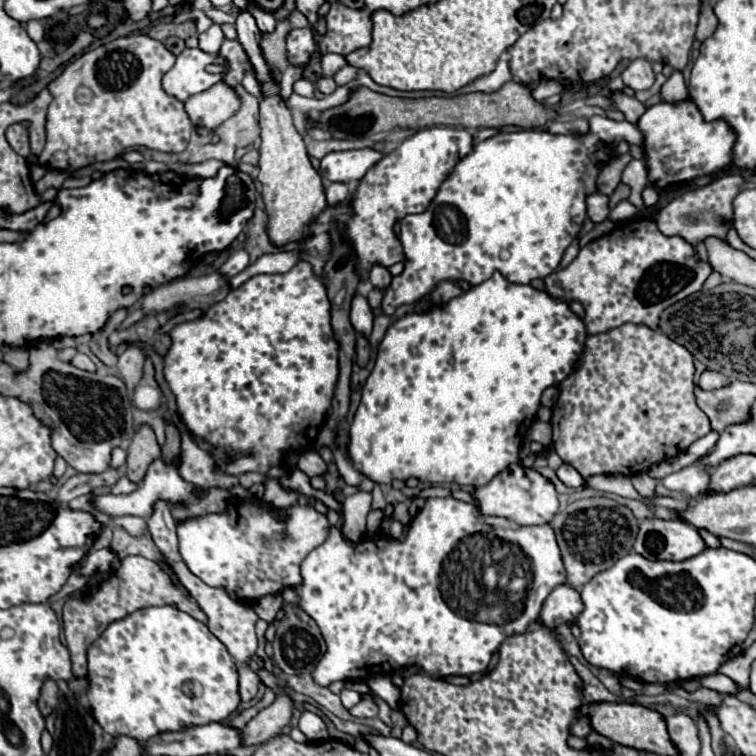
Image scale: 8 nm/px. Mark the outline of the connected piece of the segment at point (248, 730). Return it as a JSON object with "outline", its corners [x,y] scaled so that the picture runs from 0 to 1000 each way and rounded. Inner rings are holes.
{"outline":[[[365,919],[362,930],[344,938],[339,948],[333,948],[320,964],[320,985],[344,985],[370,970],[373,962],[384,956],[386,948],[386,927],[381,919]]]}

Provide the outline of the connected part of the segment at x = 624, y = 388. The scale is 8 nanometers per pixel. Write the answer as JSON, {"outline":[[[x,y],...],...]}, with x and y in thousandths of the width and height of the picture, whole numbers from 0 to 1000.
{"outline":[[[839,427],[778,446],[772,456],[757,493],[741,507],[741,522],[730,538],[728,554],[733,570],[730,594],[770,631],[791,626],[836,628],[839,623],[854,623],[865,612],[899,602],[913,586],[939,573],[937,552],[921,541],[921,525],[915,525],[918,480],[910,462],[876,438],[862,438],[854,430]]]}

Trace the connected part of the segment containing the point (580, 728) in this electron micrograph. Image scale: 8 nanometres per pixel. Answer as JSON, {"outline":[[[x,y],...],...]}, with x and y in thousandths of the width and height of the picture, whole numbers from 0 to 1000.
{"outline":[[[772,946],[772,948],[767,948],[759,959],[757,959],[757,972],[762,972],[762,975],[778,975],[778,970],[783,967],[783,959],[780,959],[780,948],[778,946]]]}

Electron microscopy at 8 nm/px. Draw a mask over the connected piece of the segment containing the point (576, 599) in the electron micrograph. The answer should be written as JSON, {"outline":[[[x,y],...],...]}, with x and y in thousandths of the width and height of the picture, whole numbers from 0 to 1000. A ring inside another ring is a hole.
{"outline":[[[751,771],[738,774],[720,795],[720,806],[714,811],[714,824],[722,829],[738,829],[743,824],[757,824],[770,811],[772,798],[767,784],[757,779]]]}

